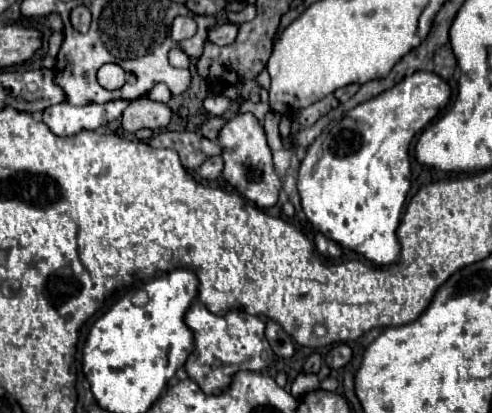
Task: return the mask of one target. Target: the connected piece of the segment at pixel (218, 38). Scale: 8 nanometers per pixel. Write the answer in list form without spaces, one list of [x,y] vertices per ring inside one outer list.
[[[226,23],[226,25],[218,25],[218,27],[210,29],[208,41],[216,43],[216,45],[230,45],[230,43],[234,43],[236,35],[238,35],[238,25]]]

